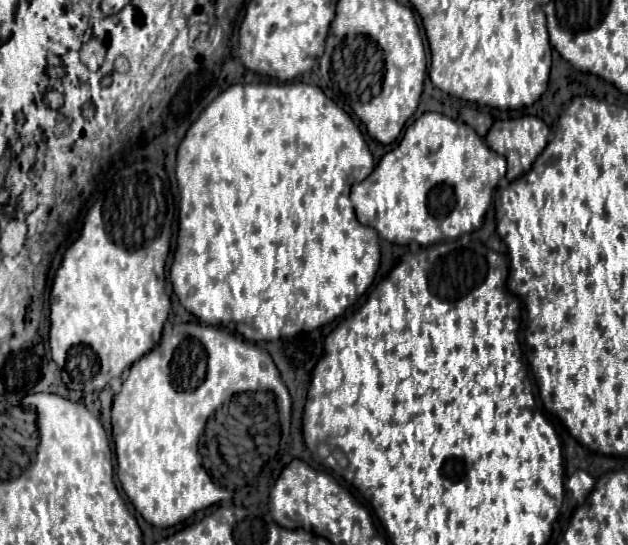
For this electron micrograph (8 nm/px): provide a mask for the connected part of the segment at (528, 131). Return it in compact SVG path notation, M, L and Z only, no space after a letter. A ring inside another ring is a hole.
M517 117L507 121L495 121L491 131L485 137L485 143L499 155L505 155L507 159L507 181L515 181L531 171L535 159L543 153L545 145L549 143L549 127L537 119L537 117Z

